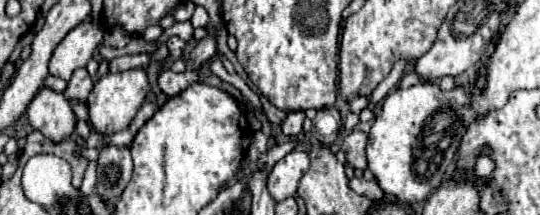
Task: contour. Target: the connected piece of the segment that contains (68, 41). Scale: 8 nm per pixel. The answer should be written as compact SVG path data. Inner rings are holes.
M82 22L66 34L50 58L50 74L70 80L76 68L82 68L102 44L104 28L100 22Z

